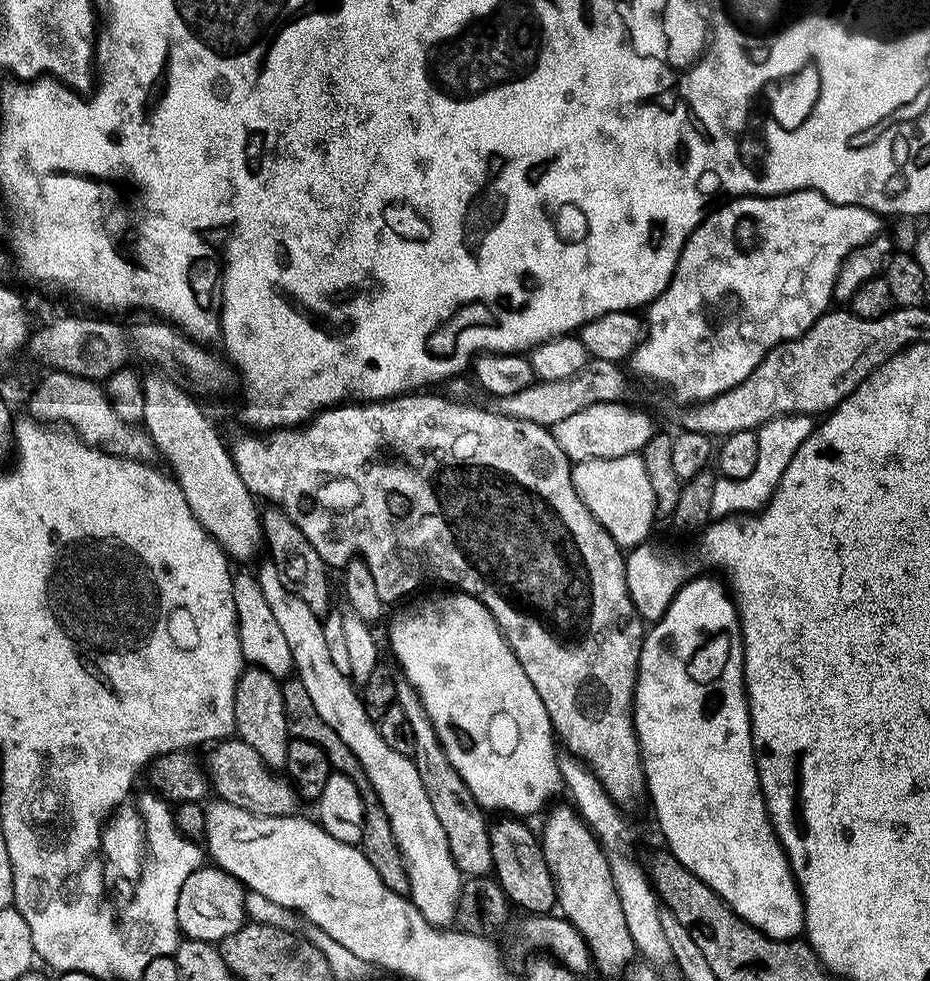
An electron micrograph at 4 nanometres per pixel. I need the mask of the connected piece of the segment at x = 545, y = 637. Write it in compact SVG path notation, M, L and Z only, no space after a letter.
M405 394L379 402L345 402L339 406L326 408L317 412L316 415L303 426L289 426L269 431L267 434L254 434L258 436L238 437L236 441L230 444L231 456L236 464L238 474L241 475L242 481L246 484L246 489L252 492L252 495L259 498L261 501L263 501L263 499L268 500L264 502L281 508L290 518L290 522L294 522L298 526L298 530L302 530L302 535L310 541L310 546L314 546L314 550L318 550L318 558L322 558L322 562L328 565L329 569L343 569L349 560L356 557L364 560L366 566L370 566L370 575L374 577L374 586L378 586L378 598L382 598L382 602L385 606L392 606L395 600L400 600L403 596L410 595L415 588L422 587L428 580L428 572L432 576L437 576L437 578L444 583L444 586L447 586L449 589L465 592L481 600L486 606L486 610L490 610L490 614L495 618L496 624L500 628L500 633L506 638L510 650L514 650L514 654L518 658L522 670L526 670L526 678L530 678L530 682L534 682L534 690L538 690L538 698L542 698L542 702L546 706L546 714L552 723L553 733L558 735L559 743L563 745L563 747L565 744L565 746L568 747L565 749L567 749L571 755L587 764L588 769L595 774L598 778L598 782L602 782L602 786L608 791L610 798L618 805L621 812L632 814L632 811L639 806L640 799L643 801L646 796L644 761L640 759L640 742L636 738L636 725L634 723L636 669L640 666L640 655L642 654L642 646L644 645L644 638L646 635L646 624L645 621L640 619L638 613L636 613L636 607L630 598L630 590L626 586L626 574L624 573L625 553L616 545L614 538L610 538L610 534L606 529L592 517L590 510L586 510L582 498L578 498L578 494L572 485L573 461L569 460L567 454L561 450L558 446L558 442L553 438L549 429L543 428L542 425L535 424L534 422L515 420L512 416L504 416L498 410L492 409L491 412L490 409L479 408L476 404L464 404L468 402L460 398L449 398L444 394L441 394L441 396L424 395L428 394Z

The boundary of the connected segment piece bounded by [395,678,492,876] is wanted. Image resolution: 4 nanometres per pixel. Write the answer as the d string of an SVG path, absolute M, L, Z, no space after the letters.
M403 678L397 679L396 703L400 705L410 728L414 733L415 754L413 760L423 789L434 809L435 817L442 825L450 846L451 856L463 875L487 875L492 869L492 855L490 854L489 823L485 811L470 793L469 787L462 781L461 776L446 758L445 750L437 738L433 724L422 706L420 695L411 683Z

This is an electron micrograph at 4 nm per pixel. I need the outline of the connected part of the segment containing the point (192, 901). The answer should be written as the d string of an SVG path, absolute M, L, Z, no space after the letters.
M201 866L198 870L194 870L194 874L190 874L190 878L186 878L186 882L182 882L182 890L178 890L176 917L178 918L181 933L190 940L219 942L226 939L227 936L237 932L246 923L245 895L246 889L244 885L239 880L234 879L228 872L223 872L221 868Z

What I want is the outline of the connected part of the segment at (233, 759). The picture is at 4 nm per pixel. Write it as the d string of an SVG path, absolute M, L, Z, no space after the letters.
M225 738L213 743L208 750L208 760L206 756L208 783L211 791L219 799L263 816L290 816L297 811L296 789L283 775L268 768L266 762L262 762L262 758L254 754L253 748L246 746L246 742L238 738Z

